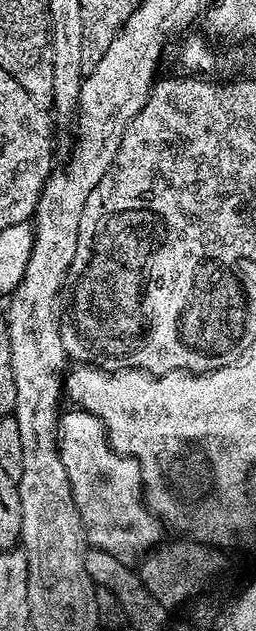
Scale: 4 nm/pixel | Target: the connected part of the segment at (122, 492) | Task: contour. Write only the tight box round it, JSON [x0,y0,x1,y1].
[57,408,163,564]

